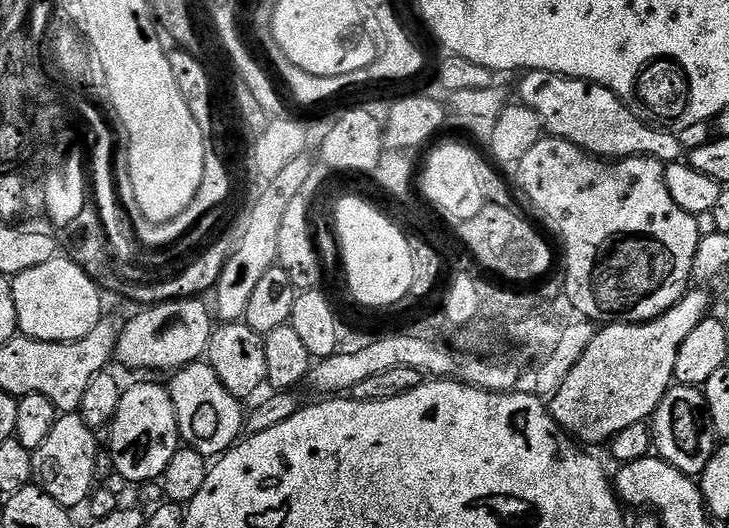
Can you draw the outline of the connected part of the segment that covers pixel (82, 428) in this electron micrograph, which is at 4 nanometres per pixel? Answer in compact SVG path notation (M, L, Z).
M60 414L54 422L54 430L50 430L46 442L33 452L34 474L32 484L41 488L58 506L69 510L87 505L88 497L97 487L96 481L96 436L97 433L79 414Z

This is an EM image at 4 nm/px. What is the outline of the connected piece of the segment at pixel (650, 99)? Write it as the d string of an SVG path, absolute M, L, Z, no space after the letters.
M664 52L664 56L652 56L652 60L644 60L644 64L636 68L632 92L620 100L644 124L673 134L687 133L689 129L684 125L684 116L692 112L692 72L684 68L680 56L668 56L668 52Z

